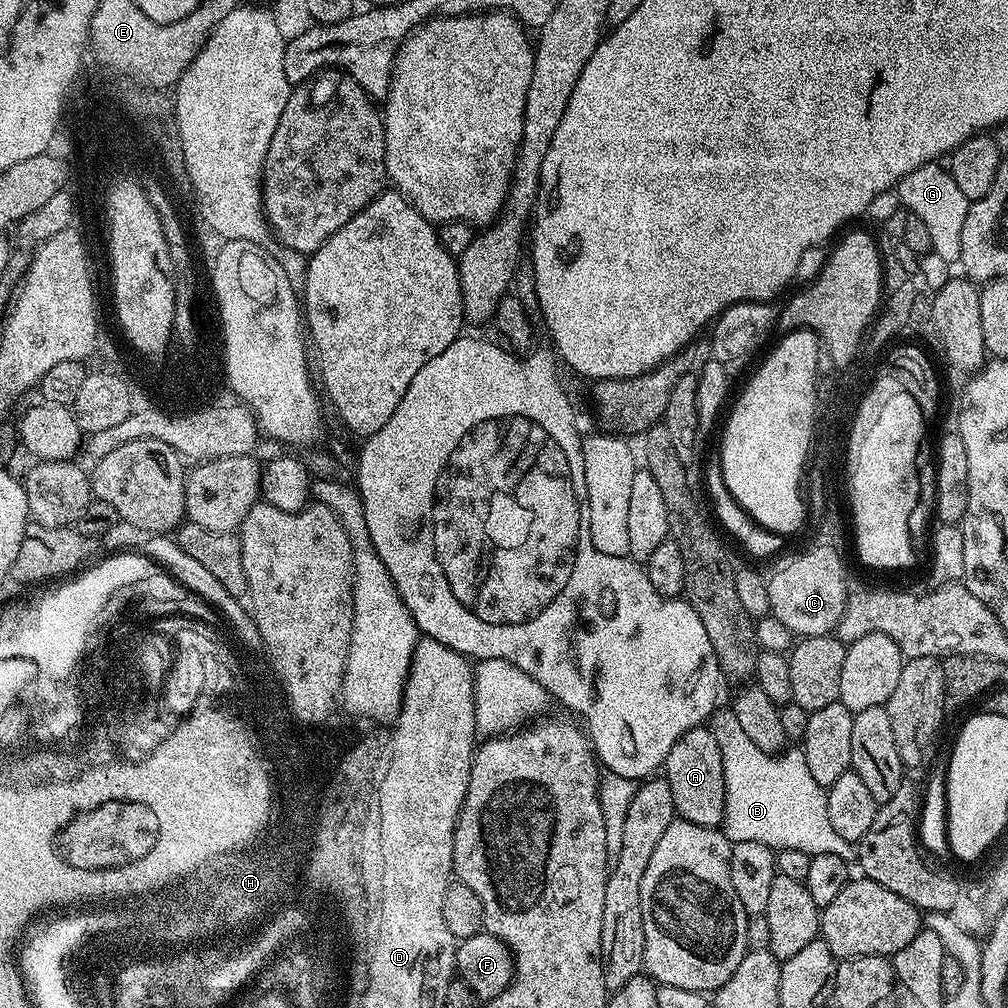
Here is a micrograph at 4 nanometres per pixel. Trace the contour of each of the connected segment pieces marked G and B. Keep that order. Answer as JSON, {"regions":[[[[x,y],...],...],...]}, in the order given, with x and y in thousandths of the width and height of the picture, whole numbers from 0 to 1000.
{"regions":[[[[932,162],[916,163],[911,169],[899,173],[889,184],[888,189],[893,194],[893,201],[904,213],[915,216],[915,221],[921,226],[923,240],[930,247],[935,256],[941,260],[951,259],[954,248],[954,224],[958,221],[958,212],[962,199],[958,192],[946,181],[943,170],[939,166],[932,167]]],[[[711,704],[704,711],[704,721],[708,732],[712,732],[712,744],[716,744],[716,768],[719,772],[719,792],[718,792],[718,816],[716,824],[718,830],[732,835],[756,835],[756,839],[773,843],[796,843],[804,850],[812,847],[831,847],[831,851],[842,855],[848,854],[851,849],[851,841],[848,836],[835,827],[827,823],[823,816],[823,808],[819,805],[819,792],[821,787],[812,776],[808,776],[808,771],[804,769],[804,764],[800,760],[800,748],[797,741],[779,741],[773,748],[763,748],[752,744],[748,736],[744,736],[744,731],[736,725],[736,720],[732,716],[725,704]]]]}

